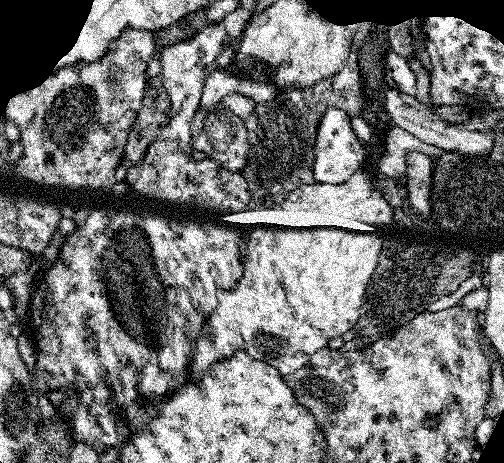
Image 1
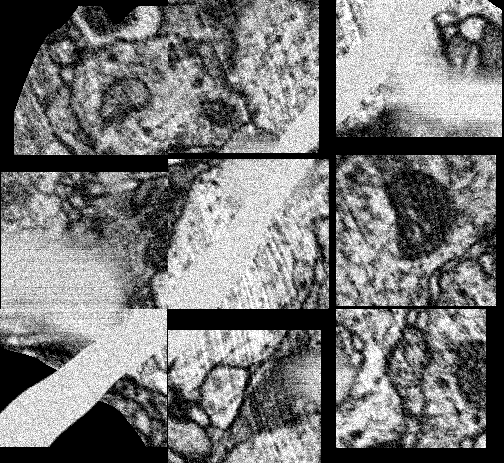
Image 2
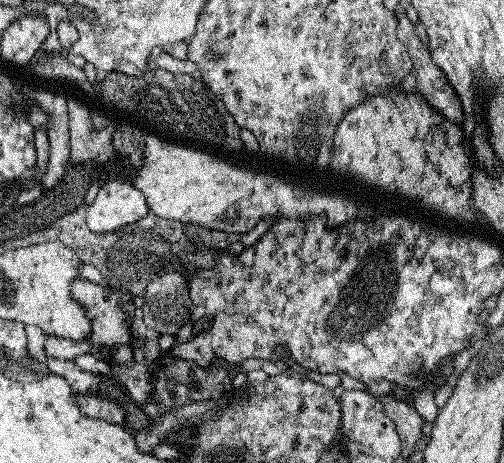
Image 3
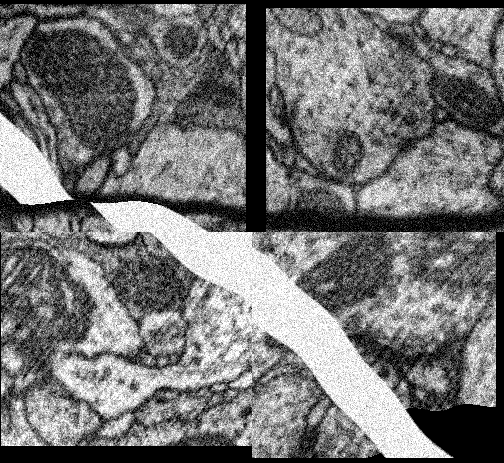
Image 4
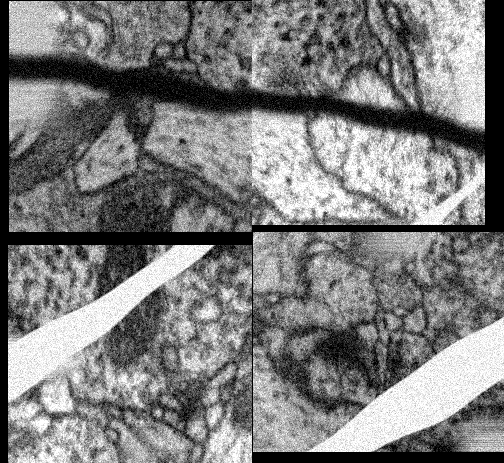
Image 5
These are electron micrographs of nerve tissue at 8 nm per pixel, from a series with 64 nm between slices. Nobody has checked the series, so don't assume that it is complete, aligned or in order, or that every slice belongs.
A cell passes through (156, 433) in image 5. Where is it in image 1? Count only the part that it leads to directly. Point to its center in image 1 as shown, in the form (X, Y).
(2, 261)

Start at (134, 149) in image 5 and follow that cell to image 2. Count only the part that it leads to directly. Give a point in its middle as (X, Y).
(223, 391)

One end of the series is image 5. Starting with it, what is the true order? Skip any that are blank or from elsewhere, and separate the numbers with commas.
5, 3, 1, 2, 4

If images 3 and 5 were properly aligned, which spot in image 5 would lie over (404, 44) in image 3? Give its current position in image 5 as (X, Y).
(373, 31)

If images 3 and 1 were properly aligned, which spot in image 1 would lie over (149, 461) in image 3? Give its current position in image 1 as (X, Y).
(115, 38)

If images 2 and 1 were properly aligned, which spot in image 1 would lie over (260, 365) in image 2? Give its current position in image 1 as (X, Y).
(296, 179)

